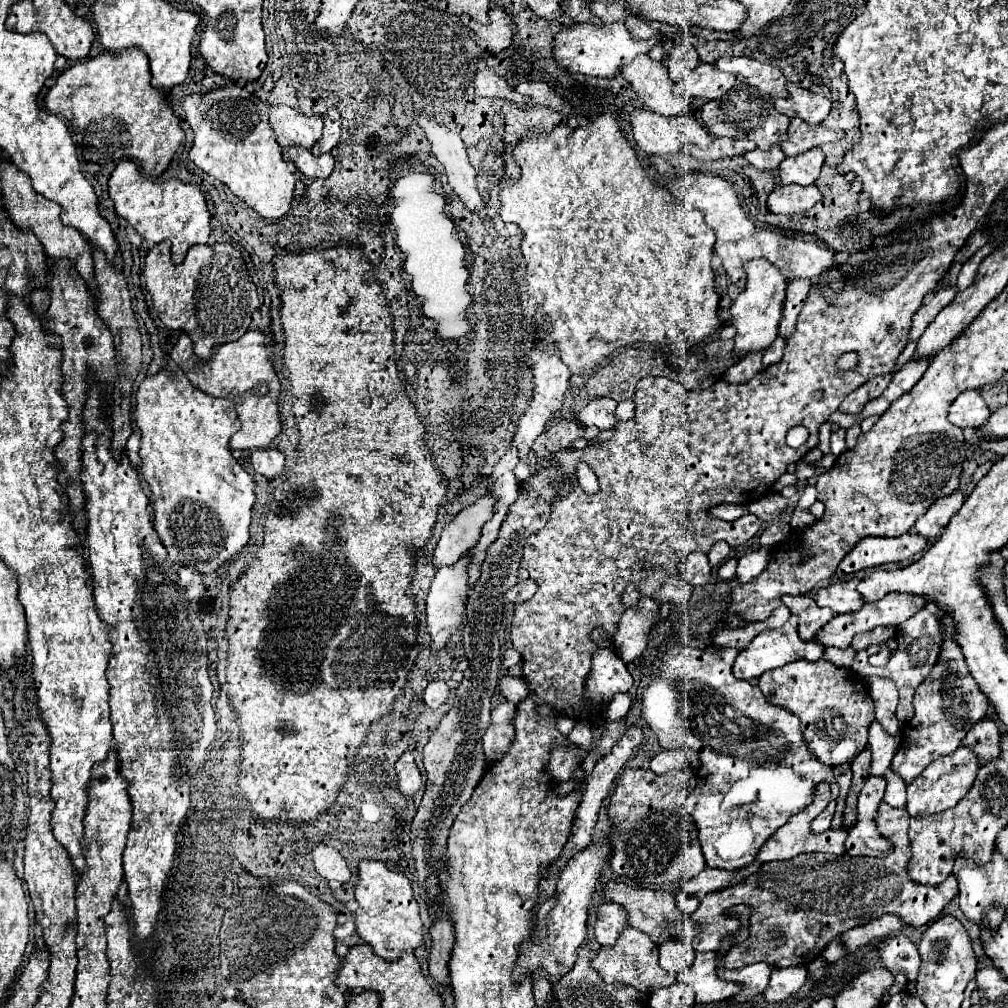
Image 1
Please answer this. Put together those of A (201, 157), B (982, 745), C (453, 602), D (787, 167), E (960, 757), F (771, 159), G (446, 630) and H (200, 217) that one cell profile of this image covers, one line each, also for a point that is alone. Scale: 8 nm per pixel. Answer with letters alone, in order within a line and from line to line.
A
B
C G
D
E
F
H

